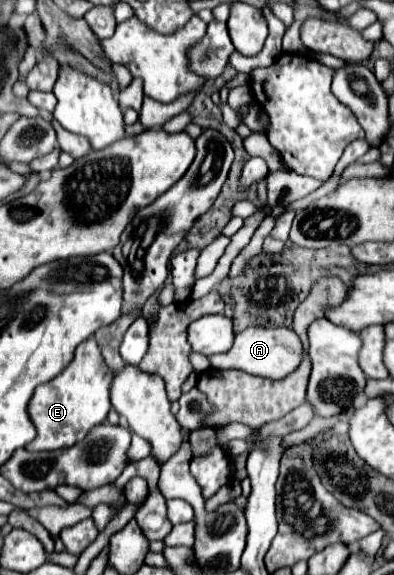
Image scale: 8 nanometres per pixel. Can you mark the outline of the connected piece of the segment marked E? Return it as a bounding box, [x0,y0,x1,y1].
[26,337,112,451]

